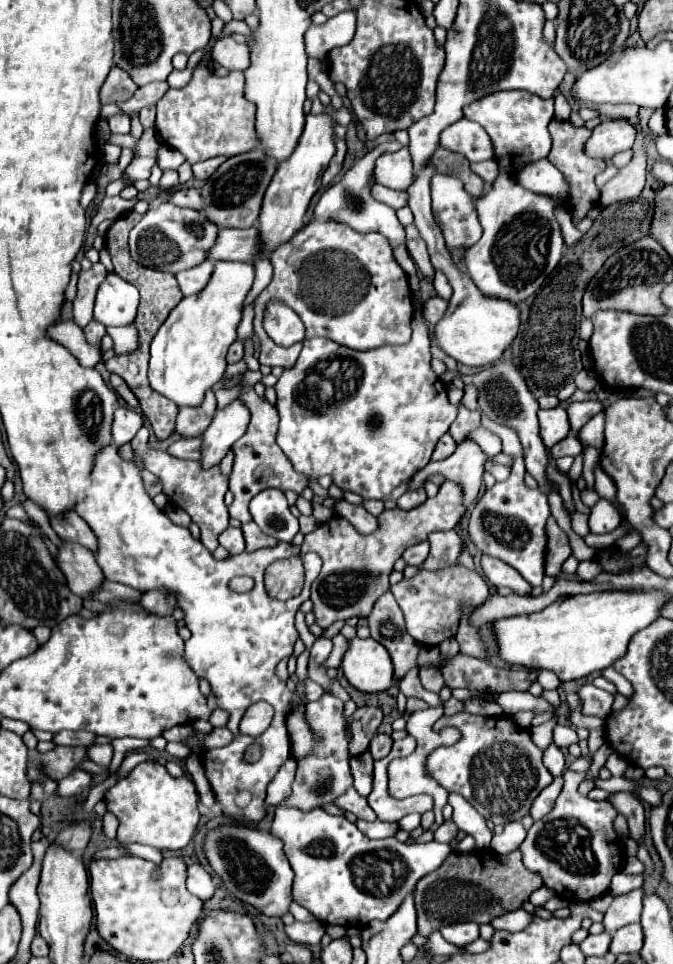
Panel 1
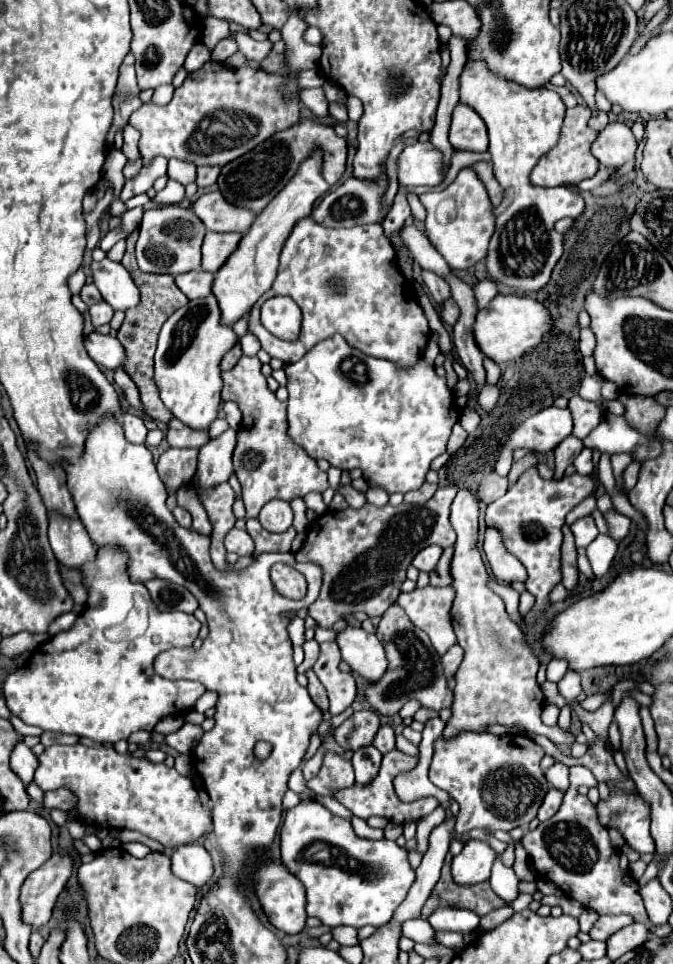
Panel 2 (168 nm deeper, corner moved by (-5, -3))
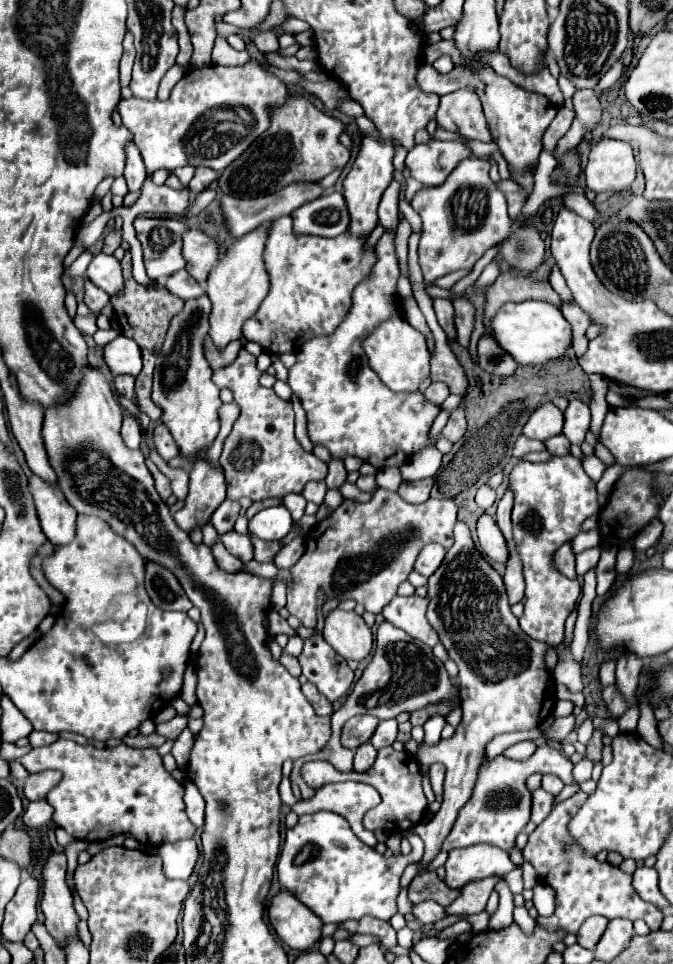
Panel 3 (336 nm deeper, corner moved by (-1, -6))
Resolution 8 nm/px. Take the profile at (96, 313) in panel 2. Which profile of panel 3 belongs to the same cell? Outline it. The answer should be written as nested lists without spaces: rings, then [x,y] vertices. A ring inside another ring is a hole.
[[[85,278],[85,304],[93,314],[99,314],[109,304],[109,296],[101,292],[95,284],[91,284],[87,278]]]

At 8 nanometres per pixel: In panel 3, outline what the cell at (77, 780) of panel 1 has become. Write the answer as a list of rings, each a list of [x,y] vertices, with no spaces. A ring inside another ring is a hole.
[[[35,800],[29,802],[25,814],[23,814],[23,822],[27,828],[39,828],[45,826],[47,822],[51,822],[53,818],[53,806],[47,800]]]

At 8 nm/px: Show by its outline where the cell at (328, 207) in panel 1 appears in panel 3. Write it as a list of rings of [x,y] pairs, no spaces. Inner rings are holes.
[[[341,192],[319,196],[293,210],[295,234],[339,236],[349,228],[349,210]]]

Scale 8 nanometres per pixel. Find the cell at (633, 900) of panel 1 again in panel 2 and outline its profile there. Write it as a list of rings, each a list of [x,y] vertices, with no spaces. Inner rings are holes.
[[[603,915],[591,927],[589,937],[597,939],[597,941],[607,941],[617,929],[631,925],[631,923],[633,923],[633,917],[629,917],[629,915]]]

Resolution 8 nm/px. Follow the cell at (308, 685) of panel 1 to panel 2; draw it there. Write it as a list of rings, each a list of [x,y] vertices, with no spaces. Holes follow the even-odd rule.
[[[311,669],[307,671],[307,677],[309,677],[307,689],[309,689],[311,699],[315,701],[315,705],[317,705],[321,711],[327,711],[327,709],[329,709],[329,701],[327,701],[327,691],[325,691],[325,687],[321,685],[321,681],[317,679],[317,675],[315,675]]]

